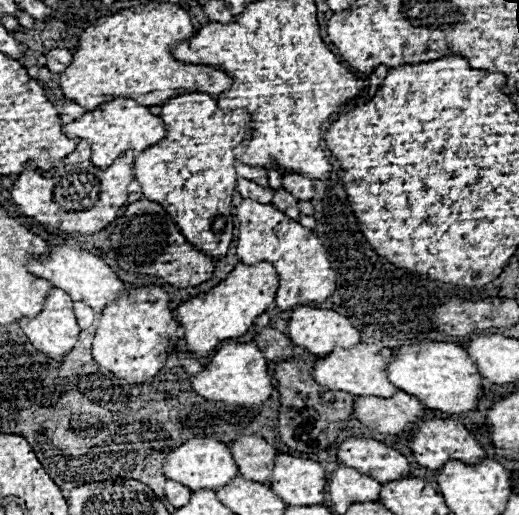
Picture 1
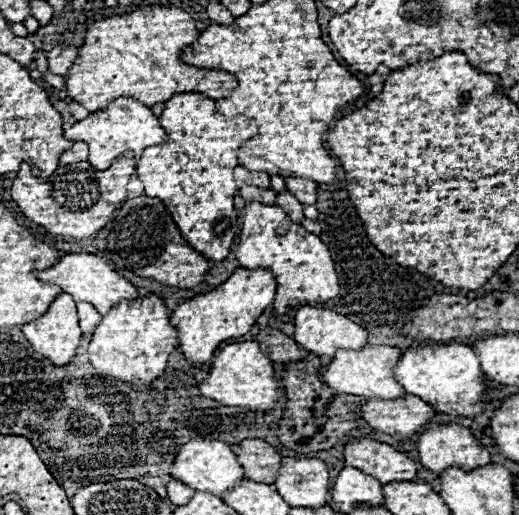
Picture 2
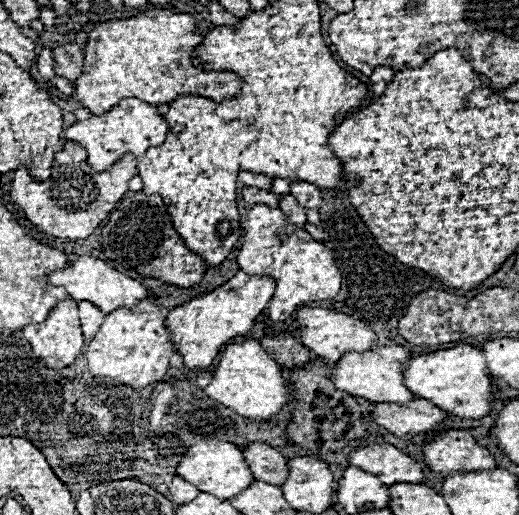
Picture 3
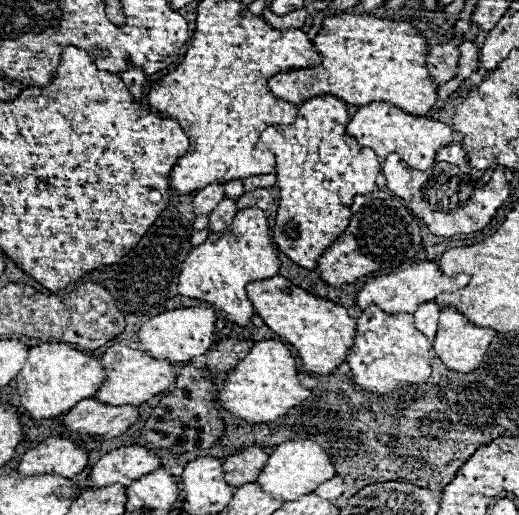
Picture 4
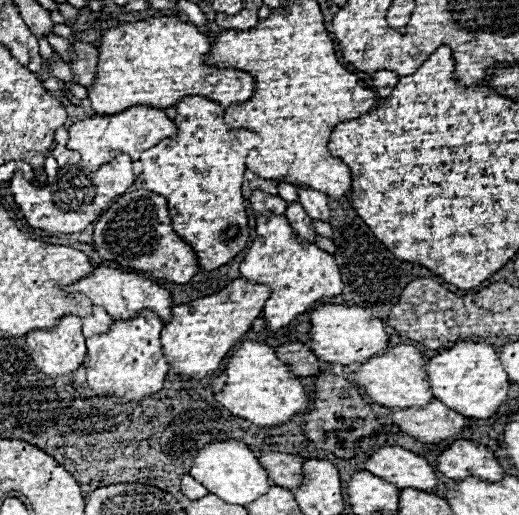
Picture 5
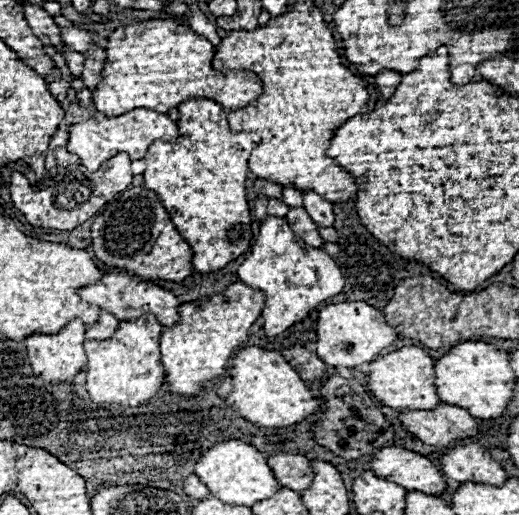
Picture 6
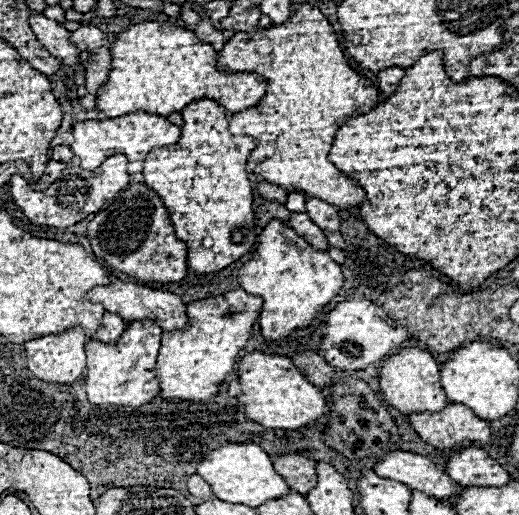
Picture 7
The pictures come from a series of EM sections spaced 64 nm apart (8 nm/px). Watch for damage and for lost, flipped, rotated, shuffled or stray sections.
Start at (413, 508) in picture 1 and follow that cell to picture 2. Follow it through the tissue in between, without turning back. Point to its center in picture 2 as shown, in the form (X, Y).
(422, 509)

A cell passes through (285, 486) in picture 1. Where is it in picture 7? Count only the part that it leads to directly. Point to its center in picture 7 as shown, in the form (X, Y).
(331, 501)

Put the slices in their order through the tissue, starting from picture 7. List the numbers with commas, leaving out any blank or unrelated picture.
7, 6, 5, 4, 3, 2, 1

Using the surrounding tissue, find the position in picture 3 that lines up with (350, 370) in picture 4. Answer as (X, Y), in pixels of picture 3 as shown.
(168, 370)

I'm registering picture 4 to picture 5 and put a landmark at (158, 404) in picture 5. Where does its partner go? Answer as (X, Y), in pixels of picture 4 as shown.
(360, 404)

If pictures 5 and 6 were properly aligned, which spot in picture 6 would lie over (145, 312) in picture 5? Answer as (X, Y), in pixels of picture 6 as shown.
(145, 312)

